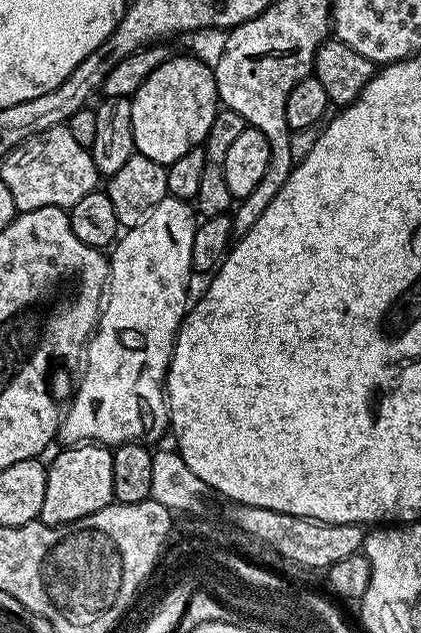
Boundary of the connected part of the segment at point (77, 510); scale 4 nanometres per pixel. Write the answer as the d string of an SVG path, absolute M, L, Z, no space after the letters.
M81 442L65 449L53 458L52 464L47 465L46 496L38 520L51 528L59 524L72 524L113 503L113 449L95 442Z

